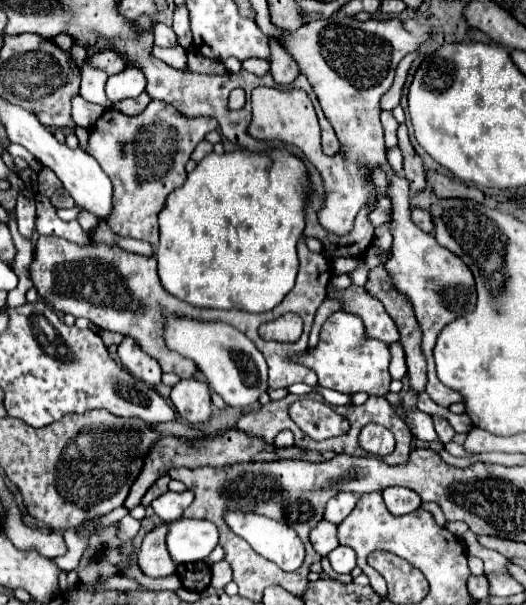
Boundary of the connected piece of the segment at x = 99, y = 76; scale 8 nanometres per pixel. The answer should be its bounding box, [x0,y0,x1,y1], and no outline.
[80,48,110,108]

